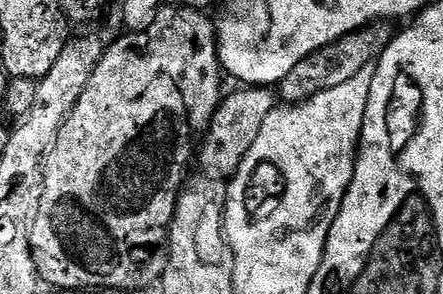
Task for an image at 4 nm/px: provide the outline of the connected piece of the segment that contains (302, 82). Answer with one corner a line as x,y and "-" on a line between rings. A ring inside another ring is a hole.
386,21
371,23
369,27
348,33
336,41
321,47
316,53
304,57
288,77
280,84
280,99
283,104
303,103
305,99
316,97
316,93
324,93
324,89
336,89
336,85
344,85
351,77
356,77
364,65
374,63
384,53
384,49
394,40
395,32
390,31
391,24

